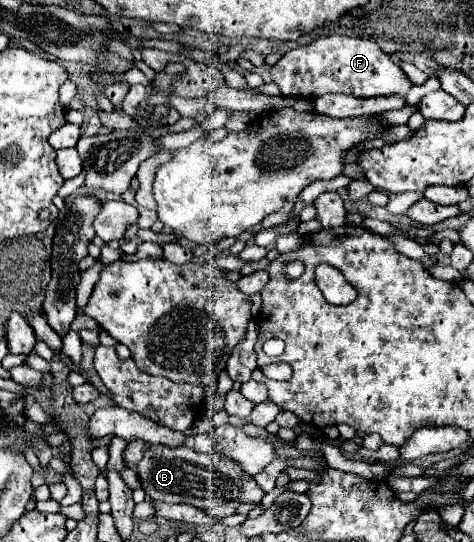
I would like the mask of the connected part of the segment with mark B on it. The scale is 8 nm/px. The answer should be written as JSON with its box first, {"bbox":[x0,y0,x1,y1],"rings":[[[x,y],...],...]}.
{"bbox":[136,444,264,508],"rings":[[[152,444],[144,452],[144,458],[138,462],[136,474],[140,478],[140,486],[146,492],[146,496],[168,504],[208,502],[208,504],[198,504],[196,508],[212,508],[220,504],[238,506],[242,502],[260,504],[264,496],[264,490],[256,484],[256,480],[252,480],[252,476],[244,476],[244,472],[240,472],[240,466],[232,458],[224,454],[196,452],[188,446],[170,448],[164,444]]]}

